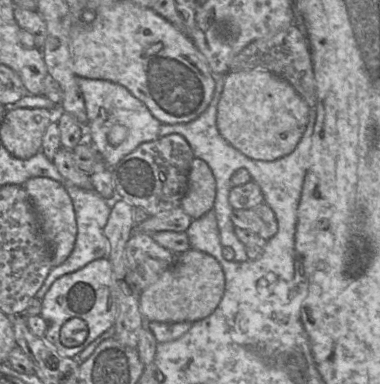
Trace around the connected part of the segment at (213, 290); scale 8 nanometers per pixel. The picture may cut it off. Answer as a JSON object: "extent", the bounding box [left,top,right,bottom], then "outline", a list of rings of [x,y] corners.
{"extent":[140,249,225,323],"outline":[[[189,249],[176,255],[174,264],[140,294],[140,312],[146,322],[194,323],[211,315],[225,291],[225,275],[210,254]]]}

